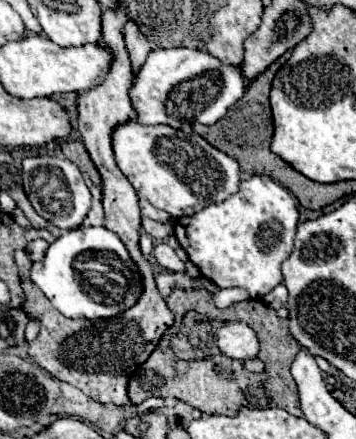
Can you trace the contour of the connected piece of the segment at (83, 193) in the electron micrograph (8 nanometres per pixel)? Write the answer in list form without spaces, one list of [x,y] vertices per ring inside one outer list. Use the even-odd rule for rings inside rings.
[[[36,156],[22,160],[24,192],[34,210],[62,230],[78,228],[90,210],[90,190],[76,164],[56,156]]]

